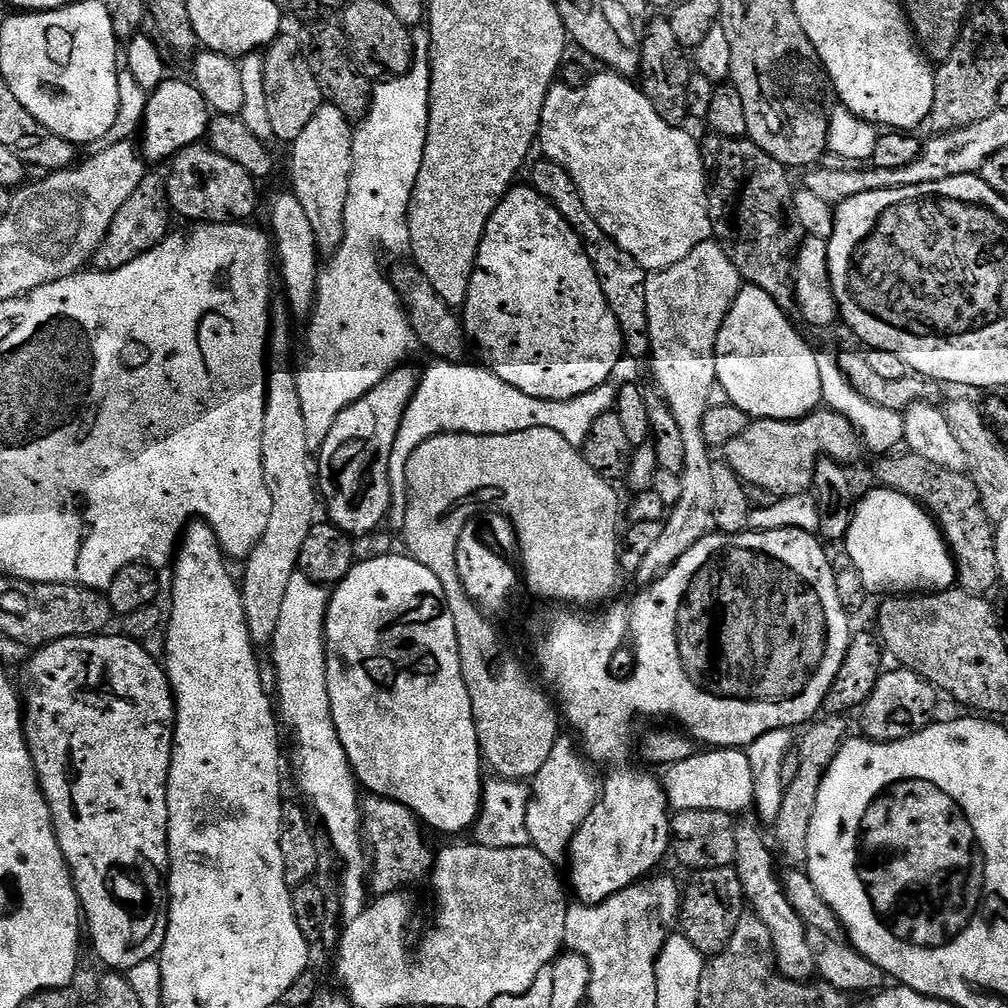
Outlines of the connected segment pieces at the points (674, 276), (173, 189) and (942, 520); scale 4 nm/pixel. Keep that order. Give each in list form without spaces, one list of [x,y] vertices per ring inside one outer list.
[[[712,238],[704,240],[682,262],[674,262],[674,266],[664,268],[660,272],[649,275],[646,286],[646,314],[648,315],[648,346],[650,361],[652,360],[652,376],[656,379],[659,395],[670,406],[674,414],[674,422],[678,422],[678,430],[682,430],[682,446],[684,447],[684,471],[680,477],[682,482],[682,498],[667,513],[662,536],[653,545],[642,560],[639,570],[635,572],[642,586],[659,580],[676,564],[681,556],[696,545],[702,537],[709,535],[712,524],[712,507],[714,506],[714,460],[710,458],[710,449],[704,437],[704,416],[710,407],[710,394],[717,388],[716,379],[716,343],[723,320],[742,287],[740,271],[726,258],[722,246]]]
[[[202,144],[188,146],[182,149],[170,160],[168,172],[168,203],[172,205],[177,217],[185,216],[191,222],[207,222],[210,224],[234,224],[251,221],[256,212],[257,181],[242,166],[231,162],[218,154],[212,148]]]
[[[888,454],[876,464],[875,483],[882,488],[889,488],[898,494],[906,494],[914,502],[918,502],[928,512],[929,516],[940,525],[956,561],[956,574],[958,584],[965,592],[972,592],[975,596],[988,594],[995,584],[1001,583],[998,570],[998,550],[996,549],[996,529],[993,517],[986,514],[986,510],[980,505],[980,492],[976,489],[976,483],[971,475],[964,472],[946,470],[946,466],[934,466],[934,462],[926,462],[926,458],[911,454]]]

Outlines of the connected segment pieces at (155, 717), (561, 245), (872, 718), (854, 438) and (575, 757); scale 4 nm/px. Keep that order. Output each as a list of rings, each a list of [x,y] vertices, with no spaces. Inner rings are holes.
[[[101,634],[99,636],[75,636],[74,638],[62,638],[58,642],[50,642],[45,648],[35,649],[28,660],[28,665],[24,668],[24,692],[22,688],[22,719],[24,721],[24,741],[28,743],[28,753],[32,755],[36,777],[40,783],[42,794],[48,803],[48,809],[52,815],[52,825],[56,831],[56,841],[62,850],[64,860],[68,864],[68,870],[72,874],[72,885],[76,887],[76,893],[80,899],[80,910],[83,919],[86,921],[86,932],[92,935],[92,948],[96,951],[96,956],[105,964],[108,970],[127,970],[134,966],[141,965],[147,960],[155,960],[160,955],[166,930],[168,929],[168,775],[172,765],[172,745],[174,743],[174,733],[176,731],[176,702],[172,694],[172,684],[168,680],[168,674],[163,663],[160,664],[147,652],[145,645],[139,640],[130,640],[123,634]],[[116,871],[124,875],[121,884],[115,884],[112,879],[116,876]]]
[[[514,186],[502,198],[498,210],[490,218],[490,222],[484,231],[484,237],[478,250],[476,265],[470,278],[470,290],[462,309],[462,323],[465,333],[473,345],[480,347],[484,355],[483,363],[496,375],[502,378],[510,386],[522,390],[522,394],[530,394],[530,398],[539,400],[573,400],[587,392],[593,392],[598,386],[609,383],[613,379],[612,371],[620,360],[620,352],[625,351],[624,335],[620,333],[620,323],[614,318],[610,306],[606,302],[606,294],[602,294],[602,286],[598,282],[598,274],[594,274],[594,266],[584,249],[584,243],[578,238],[578,234],[554,210],[554,206],[542,194],[535,192],[531,186]]]
[[[899,666],[893,667],[893,672],[889,670],[881,671],[878,682],[874,686],[874,694],[864,703],[862,715],[864,715],[864,732],[863,735],[869,740],[875,740],[878,744],[889,744],[902,738],[910,738],[915,732],[920,732],[933,723],[936,712],[936,696],[938,690],[926,678],[914,674],[908,668]]]
[[[814,411],[802,420],[753,419],[734,442],[722,449],[723,463],[731,466],[745,485],[762,486],[779,498],[805,495],[813,487],[812,479],[820,460],[827,458],[852,466],[864,448],[866,452],[859,427],[856,429],[840,412],[824,411]]]
[[[562,734],[550,750],[550,758],[530,781],[530,795],[526,810],[526,830],[531,847],[557,866],[568,860],[568,850],[577,830],[586,822],[602,795],[602,784],[591,772],[589,761],[582,755],[577,741],[571,735]]]

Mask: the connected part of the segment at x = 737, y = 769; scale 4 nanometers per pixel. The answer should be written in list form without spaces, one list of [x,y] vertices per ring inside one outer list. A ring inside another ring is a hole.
[[[718,748],[706,750],[704,754],[694,754],[682,762],[671,765],[667,769],[668,777],[663,777],[664,792],[668,795],[668,807],[676,812],[686,810],[718,810],[729,814],[744,812],[753,807],[754,798],[754,774],[750,766],[750,758],[747,751],[738,748]]]

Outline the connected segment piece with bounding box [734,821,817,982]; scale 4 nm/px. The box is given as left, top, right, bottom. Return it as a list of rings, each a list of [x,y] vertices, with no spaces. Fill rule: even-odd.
[[[741,821],[737,825],[735,837],[738,838],[738,850],[734,867],[751,911],[770,930],[771,951],[774,953],[776,967],[786,978],[811,981],[817,973],[814,954],[808,941],[809,929],[785,896],[784,885],[778,874],[776,877],[776,864],[772,861],[772,852],[768,849],[763,834],[754,825]]]

